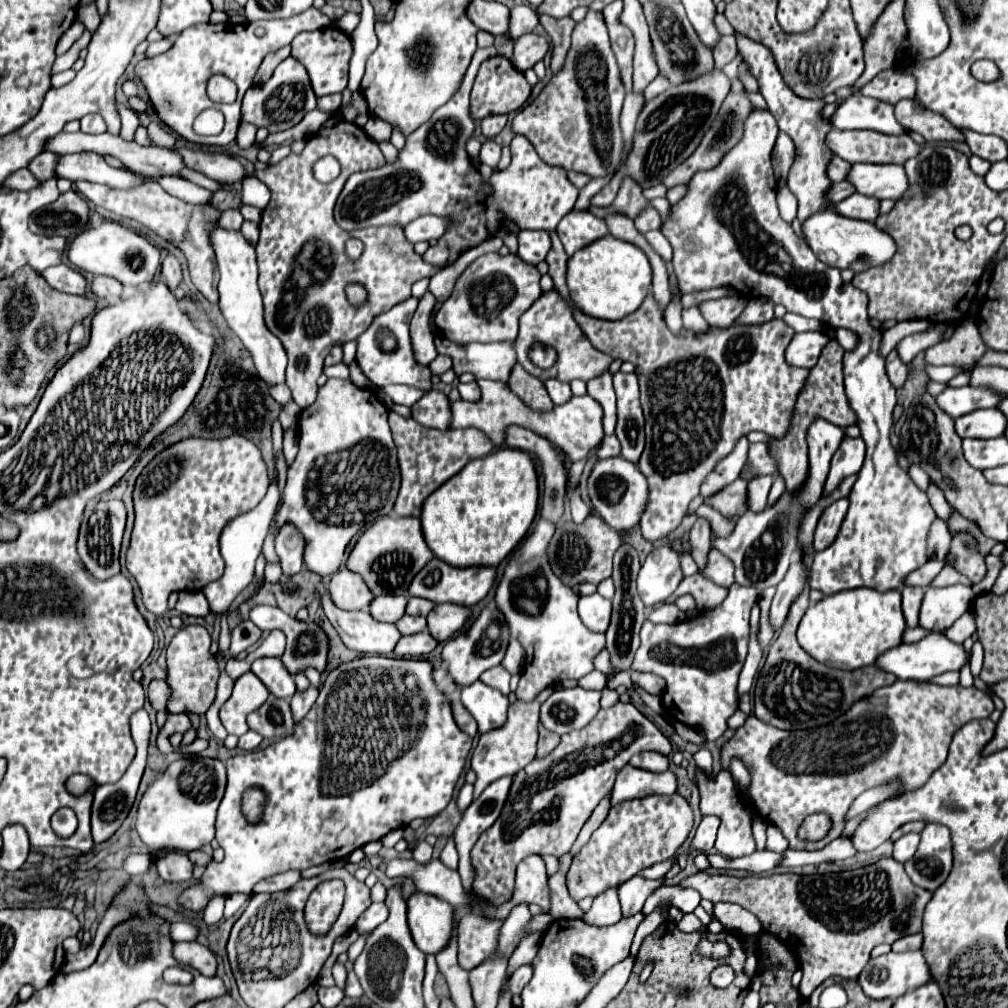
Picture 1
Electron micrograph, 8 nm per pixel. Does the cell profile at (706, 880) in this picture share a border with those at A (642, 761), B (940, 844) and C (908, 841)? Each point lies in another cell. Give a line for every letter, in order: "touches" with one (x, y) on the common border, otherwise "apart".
A: apart
B: touches (913, 882)
C: touches (897, 860)

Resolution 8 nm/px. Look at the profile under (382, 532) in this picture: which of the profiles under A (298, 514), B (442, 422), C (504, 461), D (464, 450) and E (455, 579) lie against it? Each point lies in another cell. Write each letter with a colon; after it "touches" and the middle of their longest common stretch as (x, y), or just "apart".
A: touches (360, 533)
B: apart
C: touches (424, 538)
D: touches (406, 516)
E: touches (416, 574)

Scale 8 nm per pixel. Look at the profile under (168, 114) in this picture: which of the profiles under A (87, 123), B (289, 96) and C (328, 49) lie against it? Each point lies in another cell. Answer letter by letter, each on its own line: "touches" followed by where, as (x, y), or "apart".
A: apart
B: touches (241, 103)
C: touches (309, 30)

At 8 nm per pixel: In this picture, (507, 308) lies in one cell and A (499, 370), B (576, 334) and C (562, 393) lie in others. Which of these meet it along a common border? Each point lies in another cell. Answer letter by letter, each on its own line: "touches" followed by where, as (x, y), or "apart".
A: touches (472, 342)
B: touches (522, 314)
C: apart

